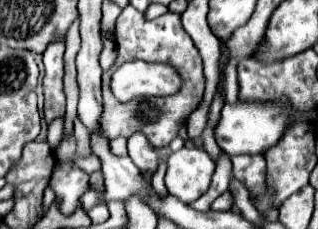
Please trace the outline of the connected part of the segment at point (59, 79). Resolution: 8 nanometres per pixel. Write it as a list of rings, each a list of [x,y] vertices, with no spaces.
[[[55,41],[47,47],[43,53],[43,65],[45,65],[45,77],[43,77],[43,89],[45,89],[45,121],[51,123],[57,117],[65,115],[65,91],[63,91],[63,53],[65,43]]]

